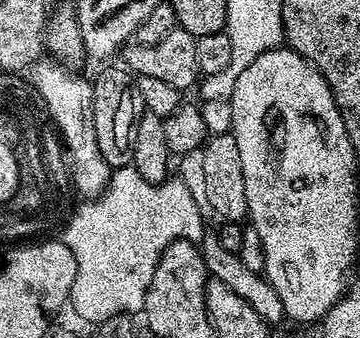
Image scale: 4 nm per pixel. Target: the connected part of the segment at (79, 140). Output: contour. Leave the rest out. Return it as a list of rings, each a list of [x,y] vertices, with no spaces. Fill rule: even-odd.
[[[48,58],[48,61],[46,60],[43,61],[45,68],[37,67],[32,75],[36,77],[37,84],[40,84],[40,88],[44,91],[44,96],[48,98],[51,123],[58,129],[62,148],[67,151],[66,158],[71,187],[75,189],[82,184],[82,174],[86,174],[86,186],[82,190],[86,190],[86,198],[95,198],[98,196],[98,190],[104,190],[104,187],[108,184],[106,170],[109,167],[102,166],[102,162],[98,160],[98,154],[96,154],[98,148],[94,148],[94,140],[92,140],[92,135],[94,134],[94,122],[90,122],[90,116],[94,116],[92,89],[87,79],[84,81],[82,77],[75,76],[72,72],[67,72],[64,69],[67,67],[63,63],[57,62],[52,58]],[[78,154],[80,156],[88,156],[88,158],[82,160],[82,158],[78,158]]]

